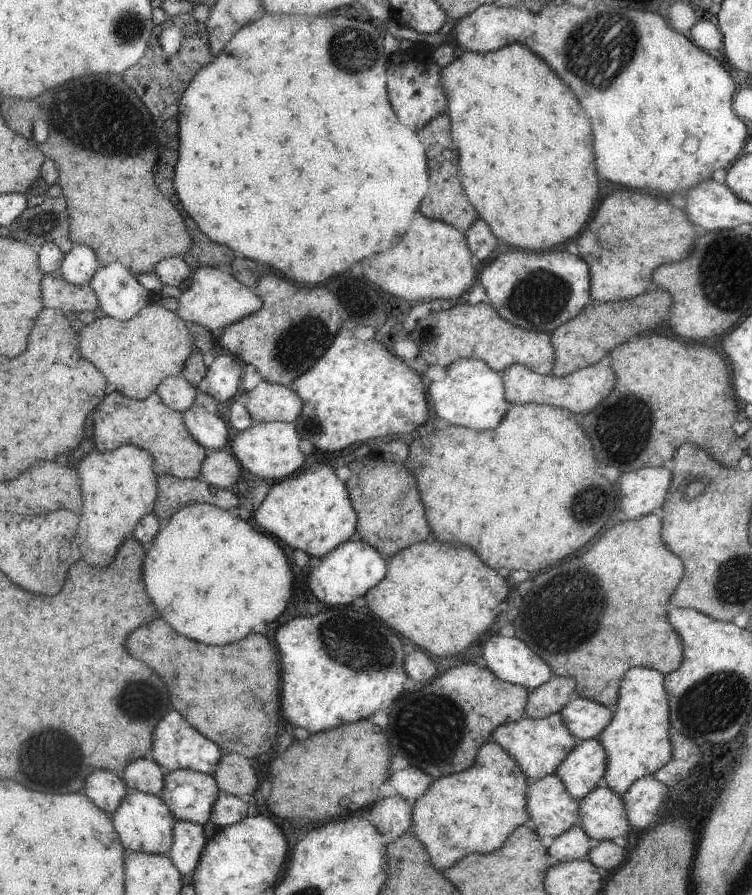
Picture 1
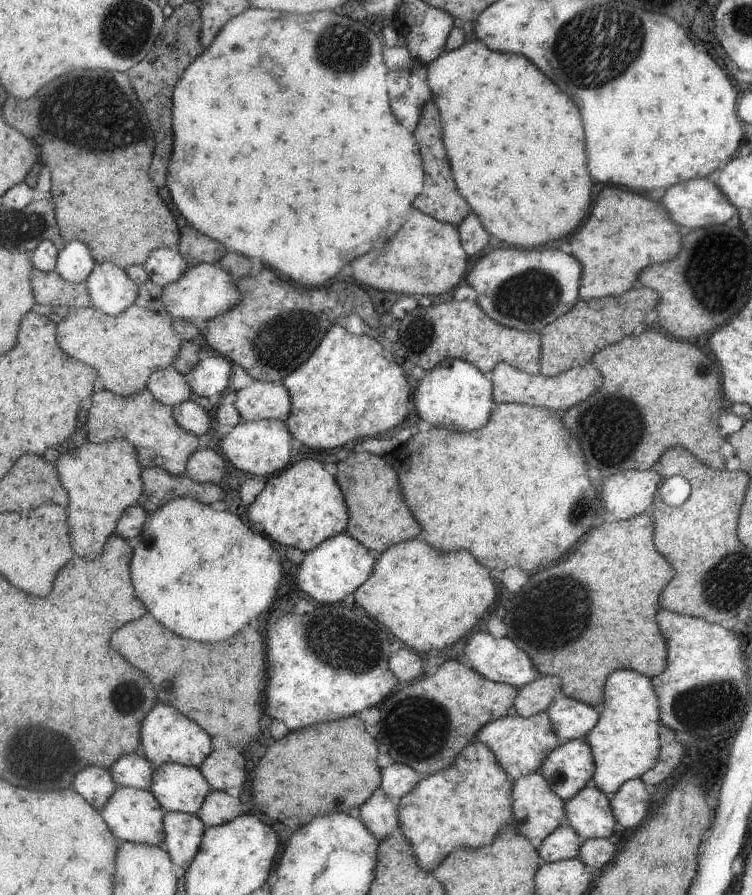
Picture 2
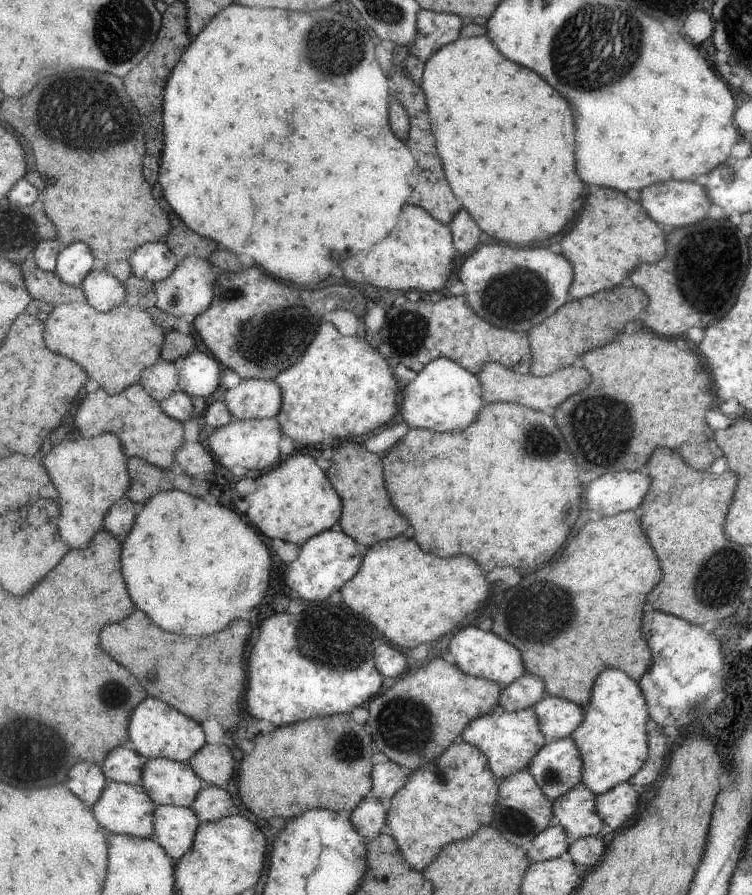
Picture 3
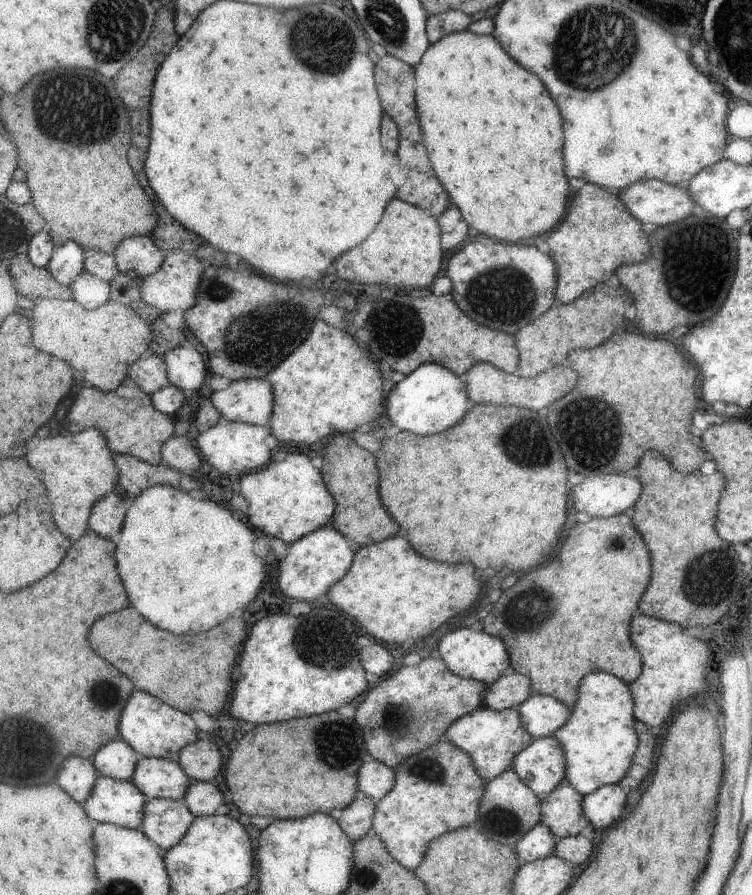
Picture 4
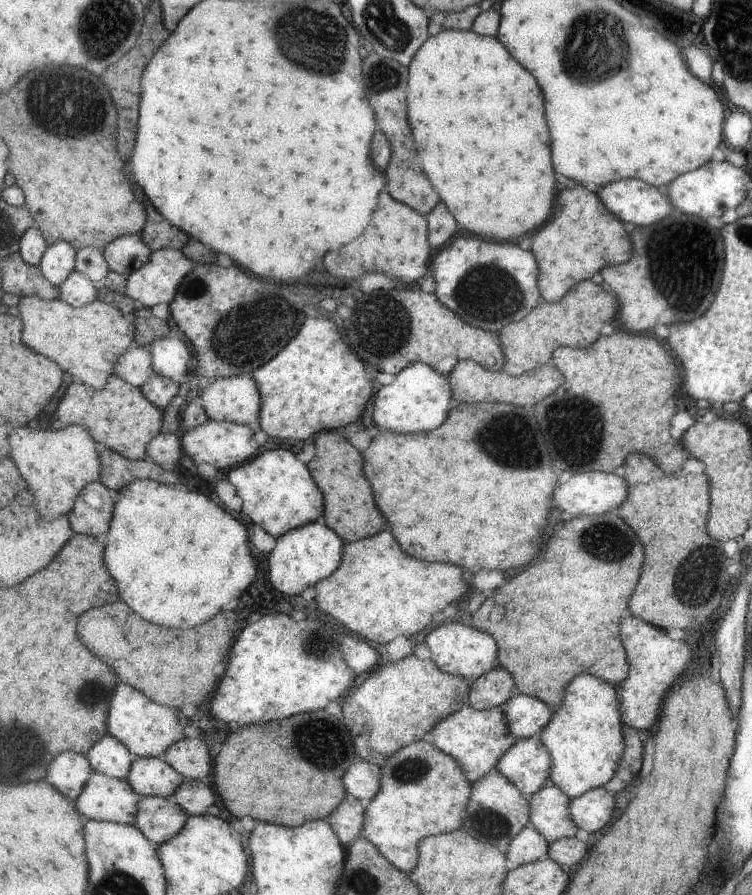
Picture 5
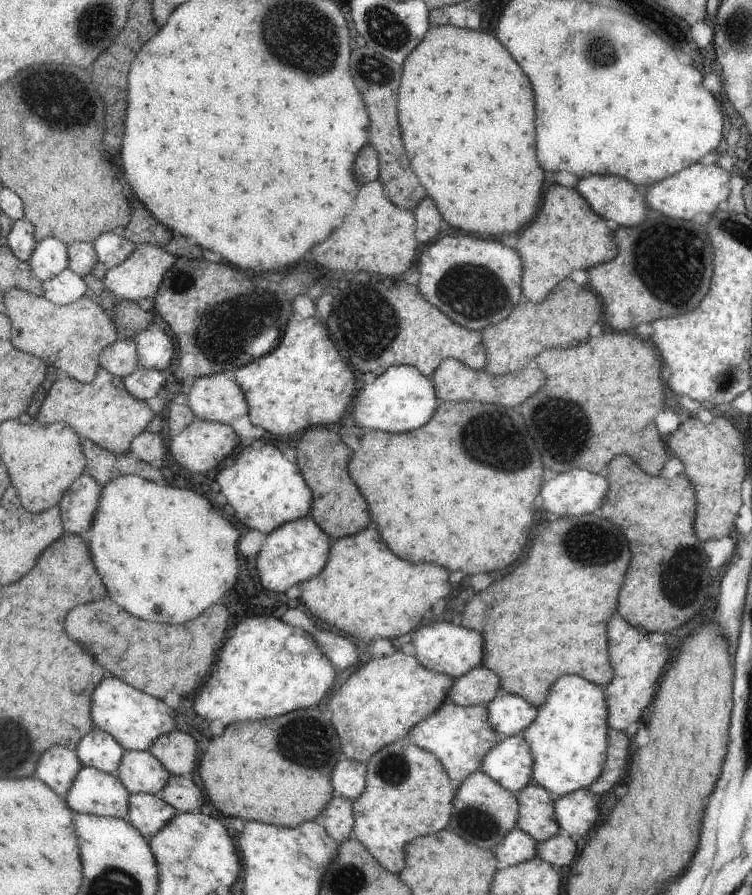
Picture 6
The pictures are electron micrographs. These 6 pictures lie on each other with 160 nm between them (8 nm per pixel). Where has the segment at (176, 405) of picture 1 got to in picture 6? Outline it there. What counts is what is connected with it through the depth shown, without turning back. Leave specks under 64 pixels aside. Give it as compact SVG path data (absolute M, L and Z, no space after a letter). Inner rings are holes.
M119 338L100 356L101 366L111 374L124 379L132 375L140 366L137 341L133 339Z

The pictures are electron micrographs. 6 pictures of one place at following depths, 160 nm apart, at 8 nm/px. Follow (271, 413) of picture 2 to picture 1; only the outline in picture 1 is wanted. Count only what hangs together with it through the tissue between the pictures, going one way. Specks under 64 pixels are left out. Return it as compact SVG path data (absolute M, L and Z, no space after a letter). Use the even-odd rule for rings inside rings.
M262 380L247 395L246 407L255 423L294 423L304 411L302 396L290 385Z

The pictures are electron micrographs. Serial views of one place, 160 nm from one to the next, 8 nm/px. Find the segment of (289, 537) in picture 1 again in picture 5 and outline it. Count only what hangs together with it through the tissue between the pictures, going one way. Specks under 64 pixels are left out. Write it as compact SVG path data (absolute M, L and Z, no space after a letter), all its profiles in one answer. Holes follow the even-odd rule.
M273 448L273 450L263 451L249 462L233 467L227 472L227 480L235 486L237 496L243 500L241 508L243 514L249 516L253 523L262 526L271 536L277 539L293 529L319 522L325 516L326 500L324 499L324 492L317 484L308 464L303 464L291 450Z

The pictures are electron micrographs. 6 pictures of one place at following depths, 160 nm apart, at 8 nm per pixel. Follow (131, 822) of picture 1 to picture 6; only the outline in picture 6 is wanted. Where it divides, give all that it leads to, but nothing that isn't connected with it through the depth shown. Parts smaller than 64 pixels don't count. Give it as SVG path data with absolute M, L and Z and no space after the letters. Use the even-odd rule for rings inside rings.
M83 767L68 792L67 802L76 813L127 818L132 793L118 774Z

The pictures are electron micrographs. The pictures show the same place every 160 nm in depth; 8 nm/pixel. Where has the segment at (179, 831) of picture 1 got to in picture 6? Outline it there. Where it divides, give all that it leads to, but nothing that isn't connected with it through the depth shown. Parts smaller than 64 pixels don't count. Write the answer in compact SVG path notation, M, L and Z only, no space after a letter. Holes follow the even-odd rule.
M132 793L127 820L150 839L175 819L177 814L178 810L160 794Z

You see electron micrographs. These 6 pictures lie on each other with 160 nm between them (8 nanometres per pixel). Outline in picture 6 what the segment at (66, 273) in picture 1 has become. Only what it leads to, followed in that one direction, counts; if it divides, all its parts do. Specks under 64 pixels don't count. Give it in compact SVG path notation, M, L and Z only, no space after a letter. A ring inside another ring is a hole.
M47 237L39 242L29 260L35 276L43 282L55 278L70 266L68 244L57 237Z

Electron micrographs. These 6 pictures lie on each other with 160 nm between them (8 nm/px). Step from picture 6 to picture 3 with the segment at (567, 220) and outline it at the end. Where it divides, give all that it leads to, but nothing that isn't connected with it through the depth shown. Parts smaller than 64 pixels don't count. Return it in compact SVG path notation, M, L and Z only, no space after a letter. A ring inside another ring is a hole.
M597 188L585 196L581 216L577 216L571 230L561 236L559 248L561 256L573 260L573 268L577 268L571 298L585 298L599 290L617 286L635 264L661 260L665 238L661 228L645 214L639 202L629 200L616 189Z

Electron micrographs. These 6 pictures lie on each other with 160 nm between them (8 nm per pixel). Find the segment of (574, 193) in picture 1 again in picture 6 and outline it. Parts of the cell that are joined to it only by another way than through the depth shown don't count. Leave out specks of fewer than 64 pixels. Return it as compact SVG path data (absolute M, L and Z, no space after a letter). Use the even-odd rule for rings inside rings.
M453 25L430 26L401 65L397 112L402 142L405 138L411 168L425 184L442 220L479 236L517 234L533 218L543 184L543 170L535 160L535 108L527 76L493 33Z

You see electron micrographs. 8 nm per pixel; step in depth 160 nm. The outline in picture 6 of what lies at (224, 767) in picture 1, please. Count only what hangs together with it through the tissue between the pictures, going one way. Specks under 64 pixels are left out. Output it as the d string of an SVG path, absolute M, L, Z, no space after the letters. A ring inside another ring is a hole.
M173 730L168 735L160 736L150 750L173 775L186 775L199 764L199 748L191 734Z

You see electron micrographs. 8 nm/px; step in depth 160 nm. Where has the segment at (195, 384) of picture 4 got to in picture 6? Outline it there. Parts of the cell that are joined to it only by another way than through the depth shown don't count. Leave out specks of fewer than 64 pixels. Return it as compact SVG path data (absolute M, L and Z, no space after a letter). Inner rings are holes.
M154 325L140 332L134 339L138 344L141 367L169 373L169 366L175 358L173 338L169 342L169 336L163 330L155 330Z

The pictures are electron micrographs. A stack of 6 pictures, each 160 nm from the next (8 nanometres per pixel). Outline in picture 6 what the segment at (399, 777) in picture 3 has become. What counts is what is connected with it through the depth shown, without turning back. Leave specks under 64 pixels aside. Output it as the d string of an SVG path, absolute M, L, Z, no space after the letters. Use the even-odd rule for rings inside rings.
M345 758L332 774L335 795L357 800L368 785L368 764Z

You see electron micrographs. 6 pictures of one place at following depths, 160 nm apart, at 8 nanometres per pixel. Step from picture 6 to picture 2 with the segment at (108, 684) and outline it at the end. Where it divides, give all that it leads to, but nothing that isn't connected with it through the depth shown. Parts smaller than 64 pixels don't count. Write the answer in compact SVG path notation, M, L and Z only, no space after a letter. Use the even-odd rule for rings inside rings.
M159 704L149 712L149 718L144 720L142 727L142 746L140 753L153 761L157 766L165 763L179 763L190 767L199 767L213 752L212 736L209 736L203 728L199 728L197 722L189 720L185 714L181 714L177 708L169 704Z

